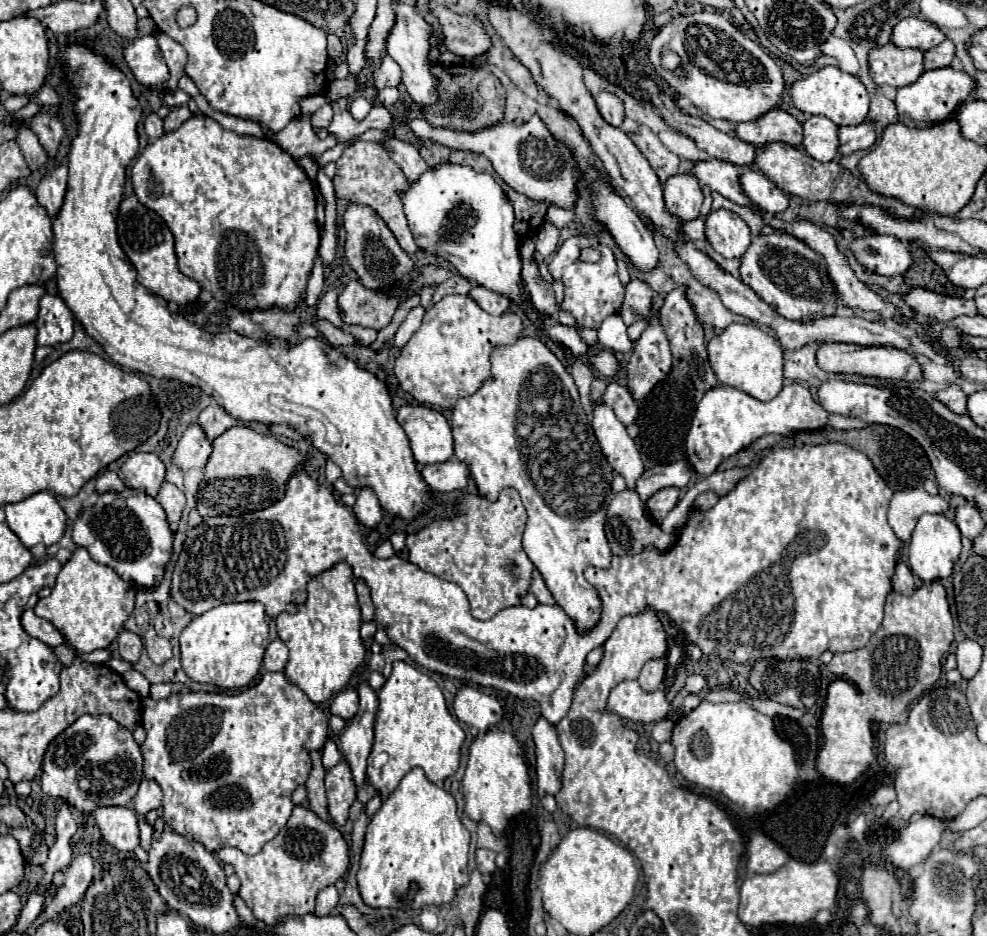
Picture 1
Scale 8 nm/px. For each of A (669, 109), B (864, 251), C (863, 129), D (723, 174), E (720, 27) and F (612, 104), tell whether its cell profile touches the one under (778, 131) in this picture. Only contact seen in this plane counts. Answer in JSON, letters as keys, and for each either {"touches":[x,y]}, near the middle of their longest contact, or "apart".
{"A":{"touches":[746,141]},"B":"apart","C":"apart","D":"apart","E":{"touches":[759,119]},"F":"apart"}

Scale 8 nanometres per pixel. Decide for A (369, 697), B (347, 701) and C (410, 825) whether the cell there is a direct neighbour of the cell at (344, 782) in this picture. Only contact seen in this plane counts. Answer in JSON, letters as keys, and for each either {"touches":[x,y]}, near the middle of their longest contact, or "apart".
{"A":{"touches":[351,772]},"B":"apart","C":"apart"}

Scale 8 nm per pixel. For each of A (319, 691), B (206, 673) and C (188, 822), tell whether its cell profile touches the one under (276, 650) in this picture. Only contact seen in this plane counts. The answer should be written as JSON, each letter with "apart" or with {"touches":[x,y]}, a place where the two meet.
{"A":{"touches":[288,652]},"B":{"touches":[263,656]},"C":{"touches":[272,671]}}

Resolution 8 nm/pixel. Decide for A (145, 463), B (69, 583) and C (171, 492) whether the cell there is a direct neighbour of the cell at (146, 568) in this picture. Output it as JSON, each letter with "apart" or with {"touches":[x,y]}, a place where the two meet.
{"A":{"touches":[141,491]},"B":{"touches":[107,565]},"C":{"touches":[162,508]}}

